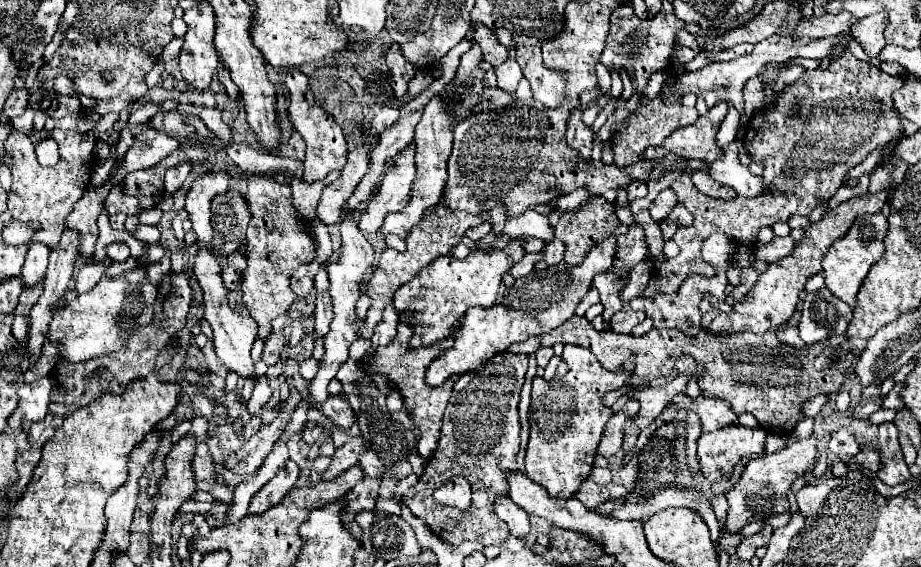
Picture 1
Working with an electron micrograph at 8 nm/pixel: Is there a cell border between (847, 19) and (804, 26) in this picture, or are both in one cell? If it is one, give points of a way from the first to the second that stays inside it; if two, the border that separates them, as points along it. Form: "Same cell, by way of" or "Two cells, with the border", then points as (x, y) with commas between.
Same cell, by way of (826, 30)

